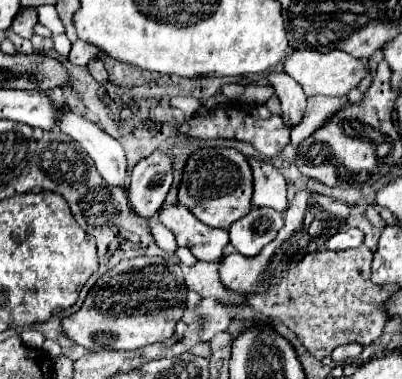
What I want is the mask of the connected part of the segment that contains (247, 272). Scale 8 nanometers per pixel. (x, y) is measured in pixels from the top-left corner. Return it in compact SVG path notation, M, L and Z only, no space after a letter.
M309 190L297 192L285 214L285 228L277 234L277 238L271 244L267 244L255 258L245 258L239 252L231 252L219 262L221 284L227 290L239 294L265 292L267 288L279 286L283 274L287 274L299 260L303 260L303 256L307 256L315 248L321 248L343 226L347 216L349 206L345 202L337 202L333 198L313 194Z

